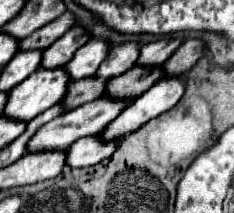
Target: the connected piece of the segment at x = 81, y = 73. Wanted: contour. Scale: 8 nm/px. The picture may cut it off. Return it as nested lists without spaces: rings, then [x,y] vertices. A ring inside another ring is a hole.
[[[88,40],[82,48],[78,48],[74,58],[62,66],[68,72],[70,82],[90,78],[94,70],[98,70],[100,62],[108,56],[108,48],[110,46],[104,40]]]

